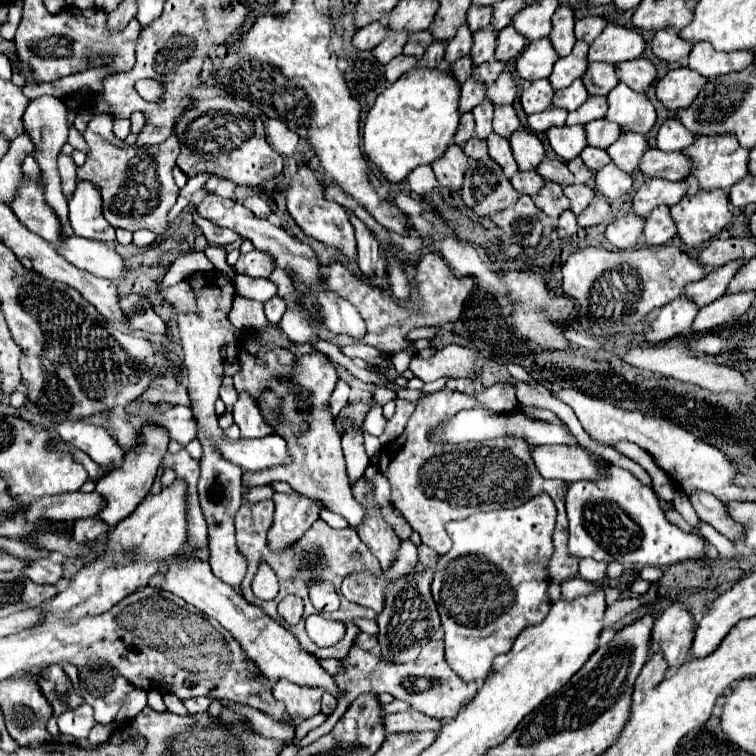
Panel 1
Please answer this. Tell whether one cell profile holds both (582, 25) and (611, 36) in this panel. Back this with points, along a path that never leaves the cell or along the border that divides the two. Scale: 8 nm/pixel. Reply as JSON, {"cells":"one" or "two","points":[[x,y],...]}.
{"cells":"two","points":[[589,44],[592,44],[594,42],[594,39],[596,39],[596,37],[599,37],[602,34],[602,31],[609,25],[609,22]]}

